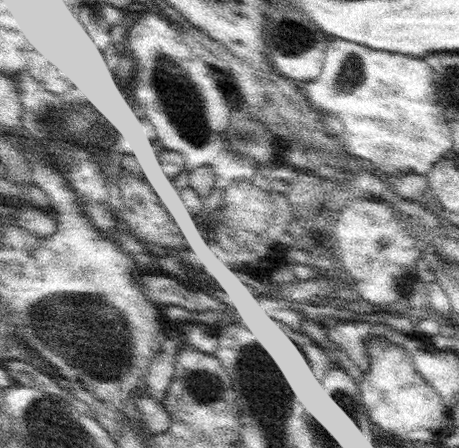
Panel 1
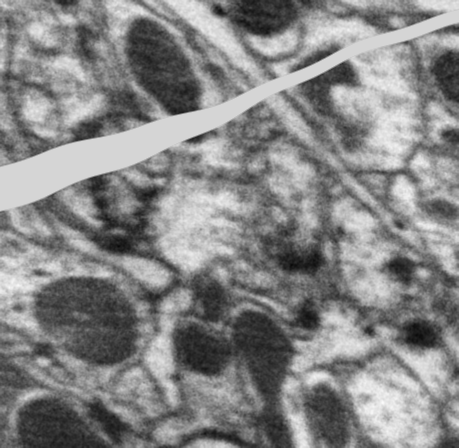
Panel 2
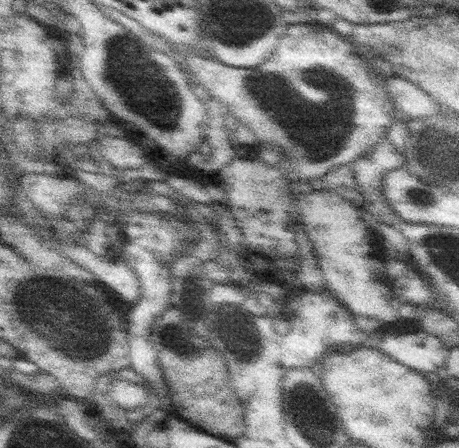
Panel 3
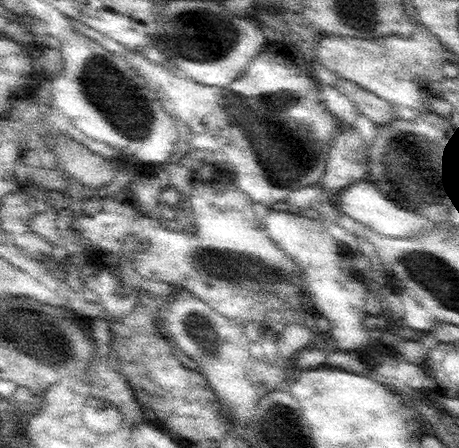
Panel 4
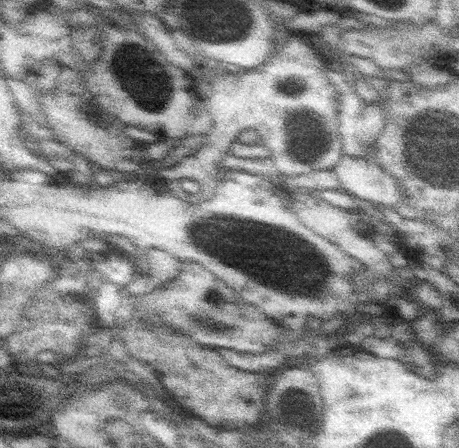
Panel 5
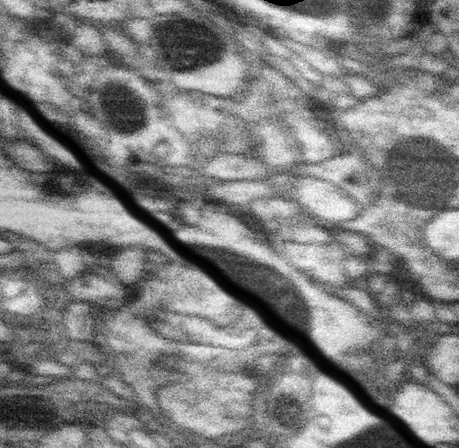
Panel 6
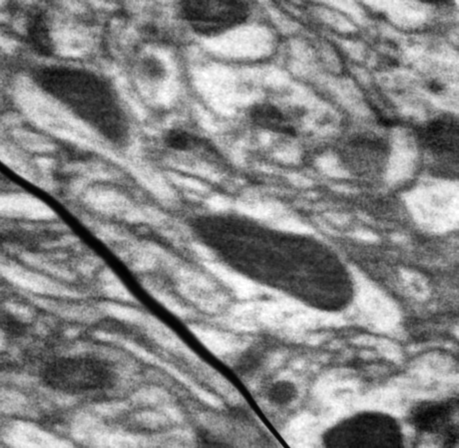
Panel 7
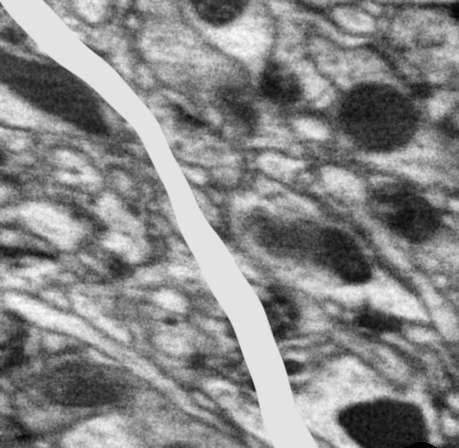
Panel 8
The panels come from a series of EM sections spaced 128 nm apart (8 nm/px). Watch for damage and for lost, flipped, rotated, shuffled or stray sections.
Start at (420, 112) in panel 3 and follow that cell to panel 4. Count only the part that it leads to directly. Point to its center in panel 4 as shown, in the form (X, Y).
(380, 111)

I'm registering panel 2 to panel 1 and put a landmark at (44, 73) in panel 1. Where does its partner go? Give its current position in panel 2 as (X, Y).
(39, 26)

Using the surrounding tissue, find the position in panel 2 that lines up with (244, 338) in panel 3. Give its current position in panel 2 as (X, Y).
(262, 340)

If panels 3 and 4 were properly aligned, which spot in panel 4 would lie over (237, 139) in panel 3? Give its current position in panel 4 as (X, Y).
(212, 157)

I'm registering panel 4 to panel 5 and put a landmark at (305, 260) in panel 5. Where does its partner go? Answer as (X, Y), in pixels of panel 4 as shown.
(281, 278)

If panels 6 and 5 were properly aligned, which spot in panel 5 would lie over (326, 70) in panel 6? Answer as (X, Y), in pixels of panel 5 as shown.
(344, 42)

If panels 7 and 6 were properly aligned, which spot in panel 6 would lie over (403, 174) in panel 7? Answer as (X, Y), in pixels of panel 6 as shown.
(375, 202)

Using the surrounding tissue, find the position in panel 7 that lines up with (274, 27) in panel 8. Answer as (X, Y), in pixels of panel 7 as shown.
(264, 39)

